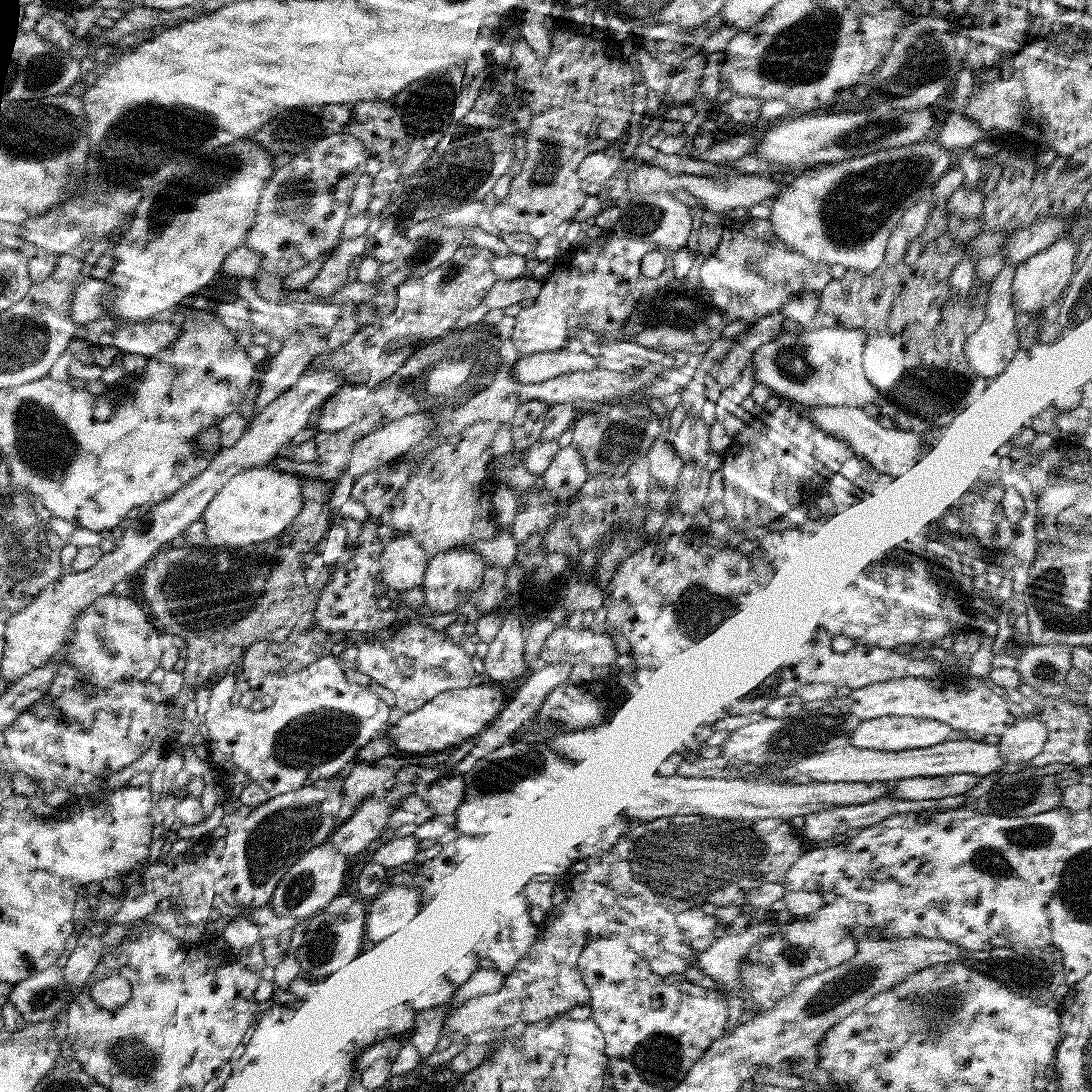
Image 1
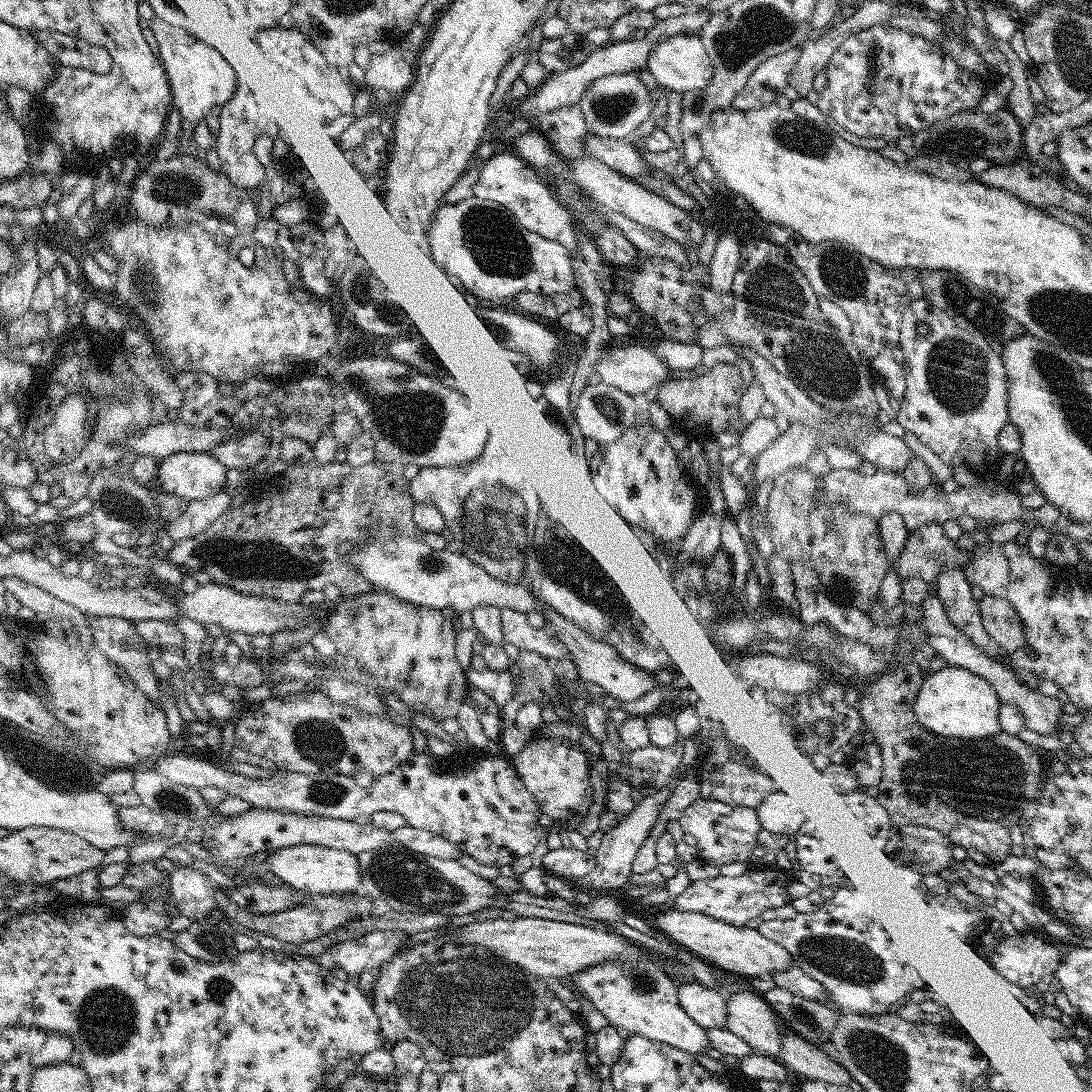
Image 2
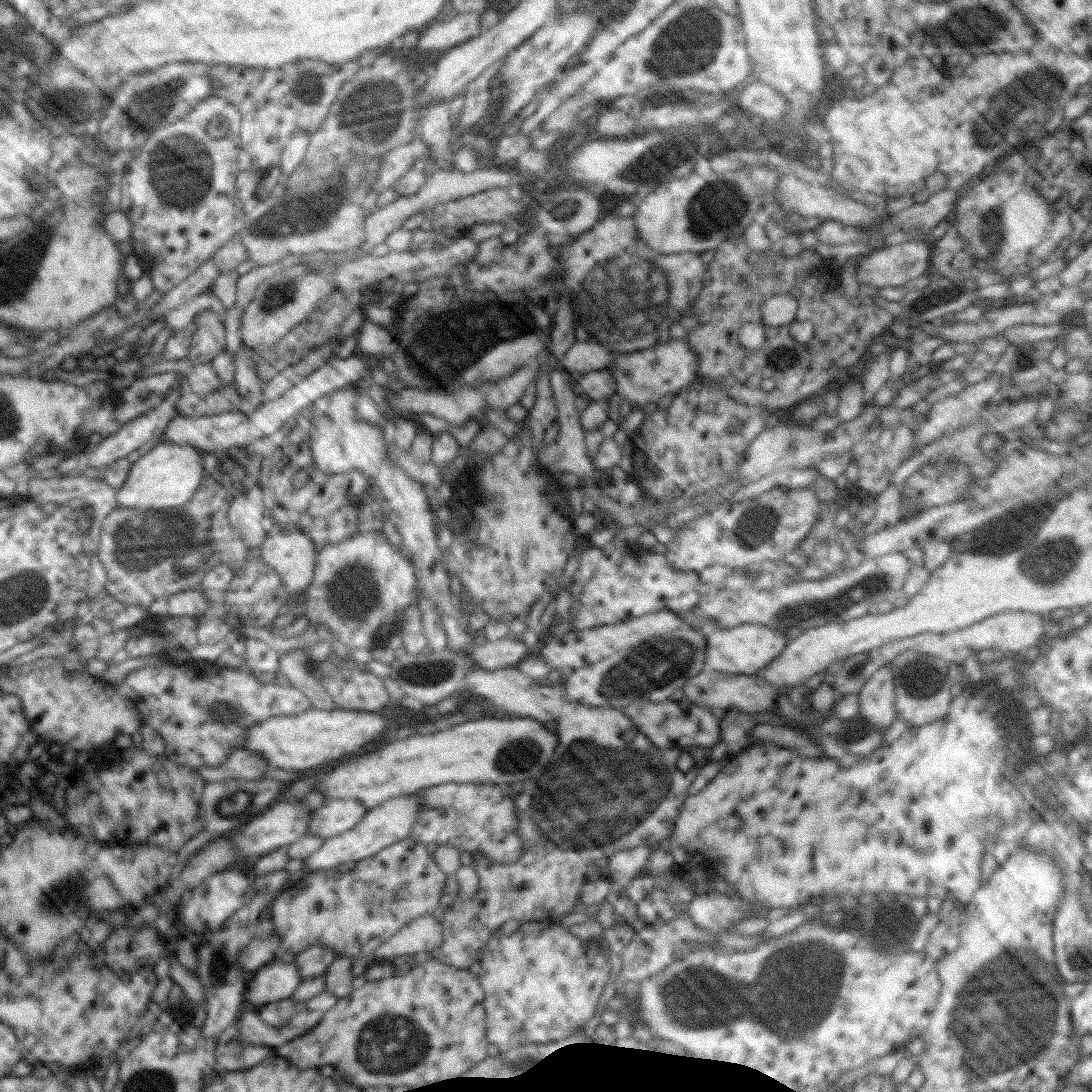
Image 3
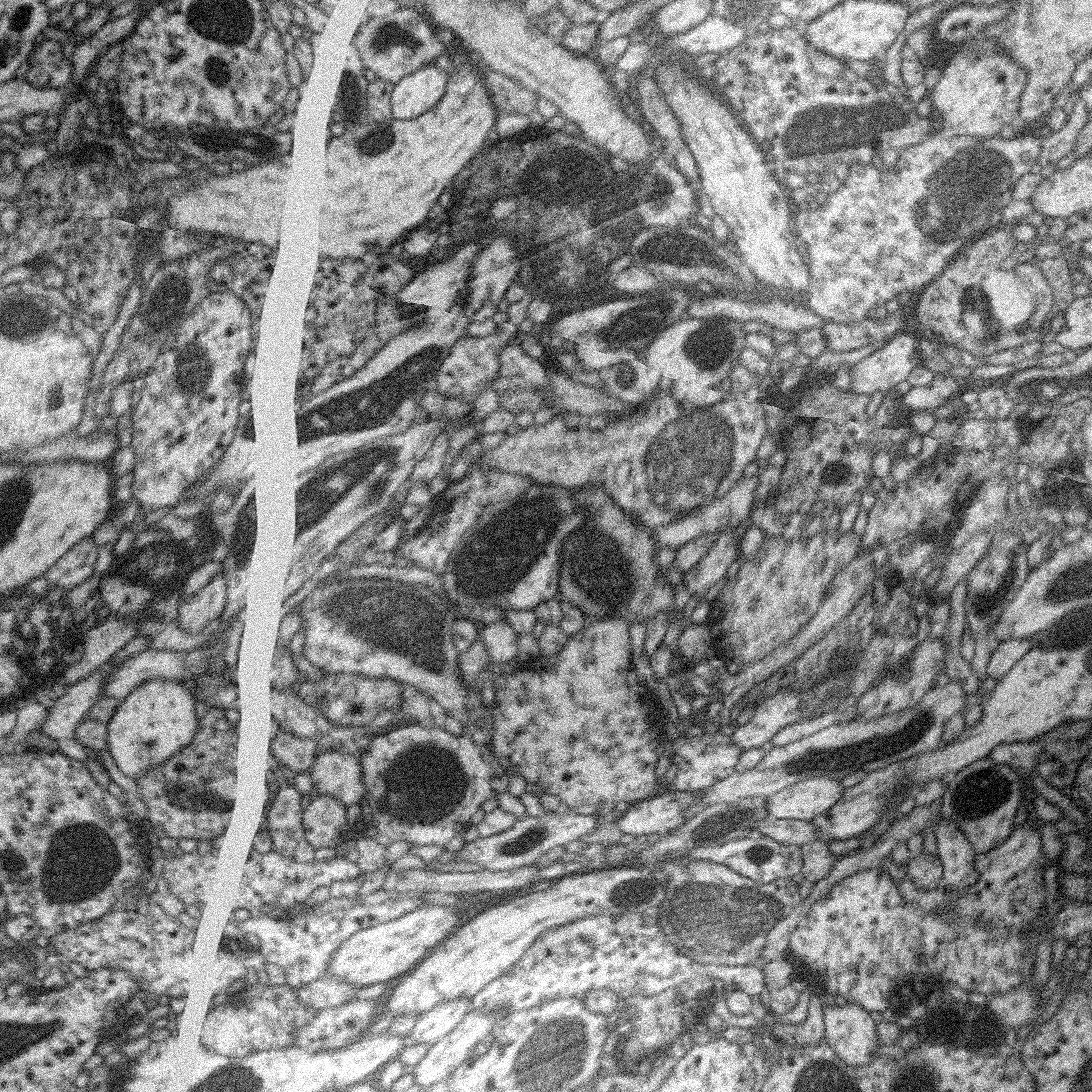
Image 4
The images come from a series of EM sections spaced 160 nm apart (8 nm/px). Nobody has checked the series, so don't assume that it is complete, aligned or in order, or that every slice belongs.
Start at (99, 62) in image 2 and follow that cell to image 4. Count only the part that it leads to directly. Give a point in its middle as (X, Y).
(959, 22)

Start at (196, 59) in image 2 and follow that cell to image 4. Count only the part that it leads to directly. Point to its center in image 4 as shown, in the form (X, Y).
(857, 32)

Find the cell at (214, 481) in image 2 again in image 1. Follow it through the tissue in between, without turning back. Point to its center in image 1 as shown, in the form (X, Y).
(1047, 278)

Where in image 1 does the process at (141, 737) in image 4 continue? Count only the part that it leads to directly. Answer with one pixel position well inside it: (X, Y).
(255, 506)

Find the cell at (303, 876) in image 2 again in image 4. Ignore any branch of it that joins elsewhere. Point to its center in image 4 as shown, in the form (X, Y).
(807, 800)

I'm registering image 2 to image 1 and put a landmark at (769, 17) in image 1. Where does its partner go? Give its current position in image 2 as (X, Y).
(515, 215)

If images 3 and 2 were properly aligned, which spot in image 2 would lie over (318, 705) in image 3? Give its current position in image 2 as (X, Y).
(753, 924)

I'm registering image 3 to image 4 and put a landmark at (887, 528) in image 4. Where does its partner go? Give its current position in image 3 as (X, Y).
(814, 414)

